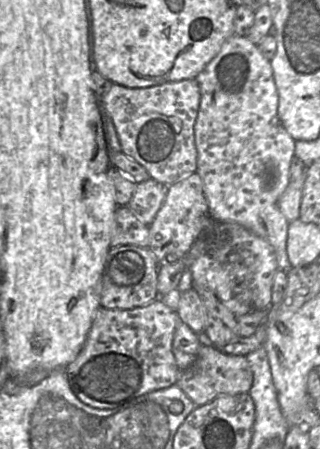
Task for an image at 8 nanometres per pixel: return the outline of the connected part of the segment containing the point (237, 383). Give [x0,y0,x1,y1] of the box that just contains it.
[177,339,253,407]

